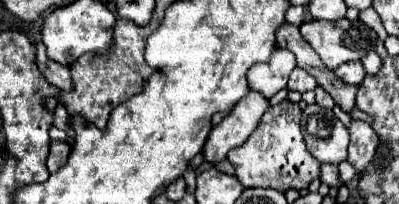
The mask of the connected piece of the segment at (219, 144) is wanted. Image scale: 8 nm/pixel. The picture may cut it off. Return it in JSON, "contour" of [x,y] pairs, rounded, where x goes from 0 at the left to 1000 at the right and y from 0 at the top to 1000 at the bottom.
{"contour":[[[647,451],[617,461],[551,608],[541,608],[511,706],[511,784],[541,804],[566,775],[581,725],[612,706],[612,686],[642,637],[657,559],[672,529],[672,490]]]}

